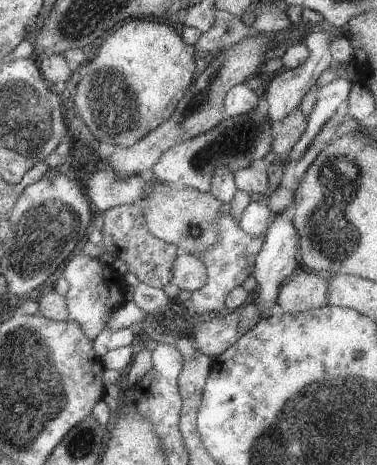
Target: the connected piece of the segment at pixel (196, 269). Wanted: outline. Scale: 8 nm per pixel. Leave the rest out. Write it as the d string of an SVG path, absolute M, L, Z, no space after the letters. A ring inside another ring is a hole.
M179 252L173 264L172 285L178 286L180 290L197 291L206 285L208 275L204 263L199 257Z

